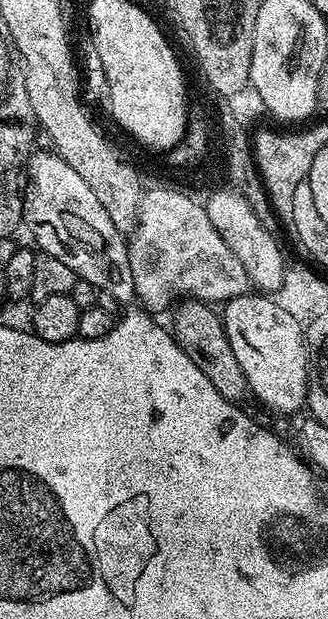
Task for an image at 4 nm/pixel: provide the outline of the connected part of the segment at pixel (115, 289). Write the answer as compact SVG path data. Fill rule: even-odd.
M36 149L27 159L25 167L25 189L22 191L23 220L26 229L31 229L31 234L35 237L34 245L42 253L57 256L57 260L65 260L72 264L103 262L102 289L114 296L120 304L134 303L136 301L135 285L127 255L128 239L113 224L113 220L109 220L105 208L101 208L97 196L93 196L93 191L90 190L89 184L85 184L85 180L81 180L81 175L73 172L73 168L69 168L69 164L65 164L65 160L61 160L61 156L55 153L54 149L46 149Z

